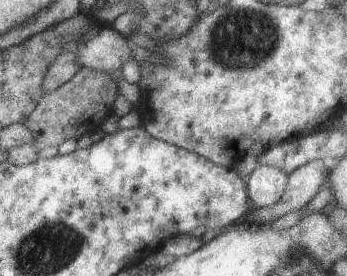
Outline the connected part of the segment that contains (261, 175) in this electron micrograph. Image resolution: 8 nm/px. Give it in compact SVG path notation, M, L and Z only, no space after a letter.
M255 166L244 179L250 203L256 208L274 204L285 191L288 175L273 166Z

